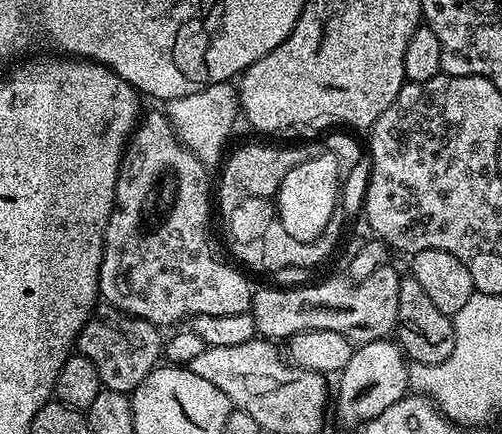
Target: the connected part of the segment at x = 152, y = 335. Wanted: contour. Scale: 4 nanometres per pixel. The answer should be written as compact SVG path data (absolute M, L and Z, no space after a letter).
M107 306L105 310L106 315L95 314L84 329L80 329L76 340L77 354L88 357L88 361L96 365L96 373L105 390L133 393L140 381L159 366L164 351L163 332L155 324L125 315L114 307Z

